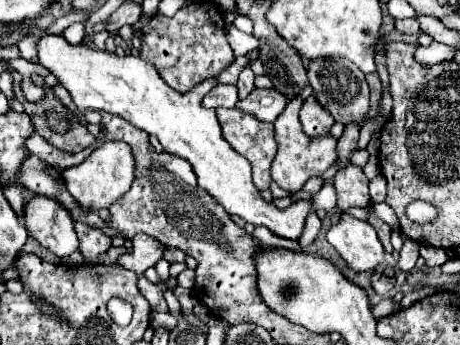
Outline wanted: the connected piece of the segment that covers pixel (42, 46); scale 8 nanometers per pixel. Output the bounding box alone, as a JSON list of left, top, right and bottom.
[38,35,337,241]

